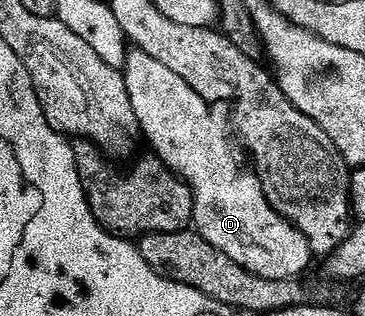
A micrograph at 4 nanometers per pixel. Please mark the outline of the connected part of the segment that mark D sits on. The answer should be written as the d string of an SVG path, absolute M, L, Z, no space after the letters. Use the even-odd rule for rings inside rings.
M134 50L127 55L124 65L124 75L126 77L126 92L130 95L130 105L132 106L132 110L138 119L138 126L141 135L144 137L145 143L147 140L147 142L154 147L151 148L153 155L157 156L158 159L170 169L171 173L173 173L173 175L181 181L181 183L187 184L191 192L194 194L193 227L196 229L198 235L202 236L203 239L208 241L208 243L215 247L216 250L222 251L224 255L227 255L228 258L232 260L232 262L238 263L244 270L251 272L251 274L259 276L262 279L292 280L301 277L301 272L309 266L310 260L312 261L312 253L306 238L296 227L294 227L294 225L290 224L289 221L282 217L281 214L269 204L269 200L265 197L265 192L260 184L245 183L242 178L237 176L236 171L223 168L221 160L218 158L218 135L216 134L216 130L214 128L216 121L210 119L210 116L206 115L206 110L210 105L206 103L204 98L198 96L198 94L196 94L196 92L194 92L194 90L192 90L192 88L184 82L183 78L179 78L178 75L173 73L173 71L168 70L167 67L163 66L159 62L156 62L156 60L150 58L148 54L142 51Z

